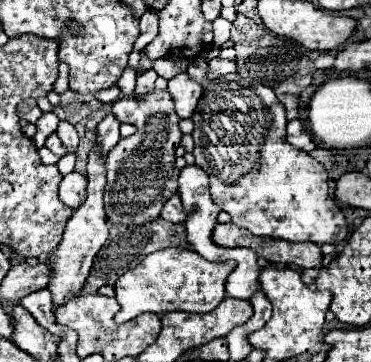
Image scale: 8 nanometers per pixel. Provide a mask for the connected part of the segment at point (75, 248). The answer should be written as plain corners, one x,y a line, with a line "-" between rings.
91,149
89,161
87,161
87,197
85,201
73,211
71,219
67,221
65,233
61,237
61,243
57,249
49,253
41,253
39,261
51,267
51,279
47,289
51,291
51,301
53,307
59,307
79,295
81,287
85,285
85,279
89,277
93,259
97,251
105,245
109,237
109,227
107,227
107,217
103,209
103,187
105,187
105,163
101,159
101,153
97,149

